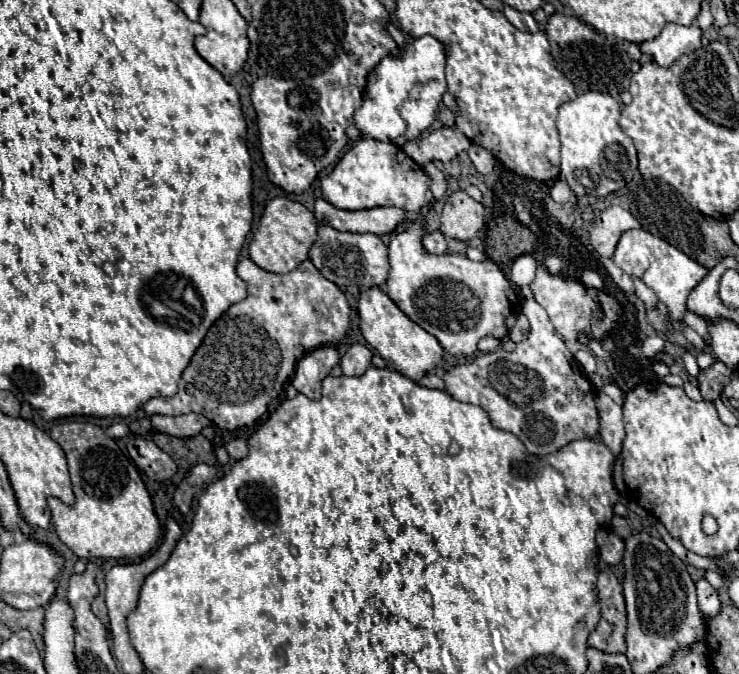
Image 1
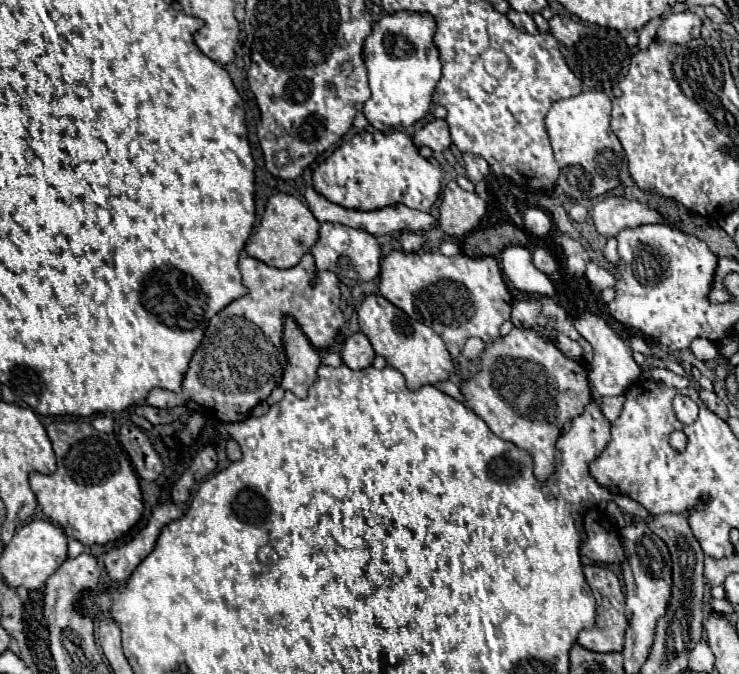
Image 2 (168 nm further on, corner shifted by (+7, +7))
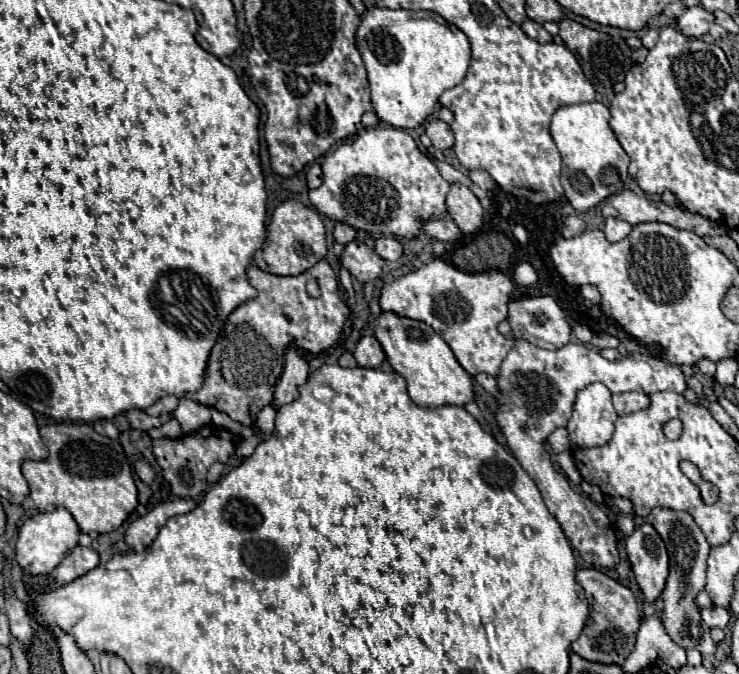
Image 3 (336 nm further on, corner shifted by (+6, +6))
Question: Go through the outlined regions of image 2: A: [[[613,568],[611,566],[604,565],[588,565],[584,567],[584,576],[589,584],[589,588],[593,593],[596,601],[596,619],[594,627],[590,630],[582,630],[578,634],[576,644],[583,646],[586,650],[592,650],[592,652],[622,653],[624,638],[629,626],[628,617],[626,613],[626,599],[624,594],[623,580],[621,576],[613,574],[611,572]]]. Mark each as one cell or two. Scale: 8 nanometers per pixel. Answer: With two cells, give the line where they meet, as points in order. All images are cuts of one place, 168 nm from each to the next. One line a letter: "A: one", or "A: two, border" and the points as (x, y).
A: one

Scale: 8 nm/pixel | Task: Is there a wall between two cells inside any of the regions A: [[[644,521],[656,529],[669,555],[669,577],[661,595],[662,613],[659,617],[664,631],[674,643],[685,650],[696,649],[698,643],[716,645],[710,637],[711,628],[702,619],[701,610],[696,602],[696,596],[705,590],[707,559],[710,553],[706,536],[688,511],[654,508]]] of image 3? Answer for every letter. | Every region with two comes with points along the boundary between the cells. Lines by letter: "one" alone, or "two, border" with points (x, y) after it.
A: one

